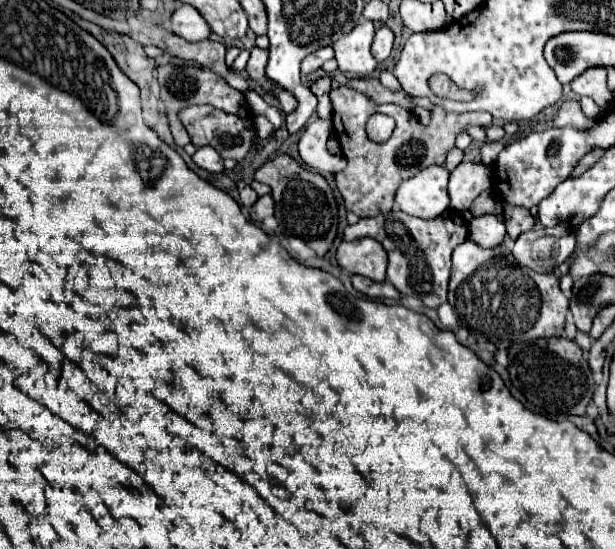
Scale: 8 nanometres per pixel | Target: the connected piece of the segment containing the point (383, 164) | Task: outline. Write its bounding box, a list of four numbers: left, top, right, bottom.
[331,86,493,218]

